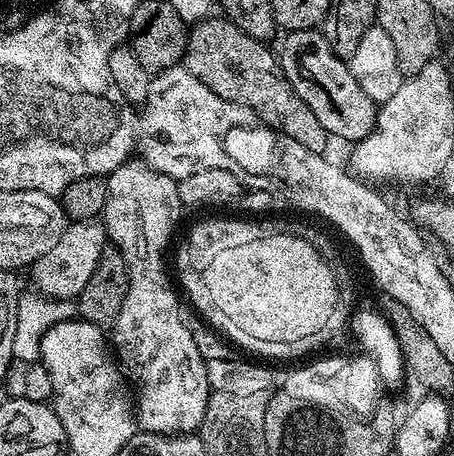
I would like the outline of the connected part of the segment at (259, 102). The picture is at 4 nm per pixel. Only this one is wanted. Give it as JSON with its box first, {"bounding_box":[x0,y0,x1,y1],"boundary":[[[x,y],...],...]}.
{"bounding_box":[183,17,331,153],"boundary":[[[205,17],[188,28],[189,40],[185,46],[183,66],[192,75],[199,77],[211,93],[219,93],[240,107],[248,107],[266,127],[278,131],[281,135],[295,137],[299,145],[321,153],[325,146],[331,143],[331,136],[319,125],[315,113],[307,109],[303,97],[291,89],[281,71],[281,65],[276,54],[267,51],[260,40],[253,39],[247,33],[239,30],[234,23],[224,17]]]}

